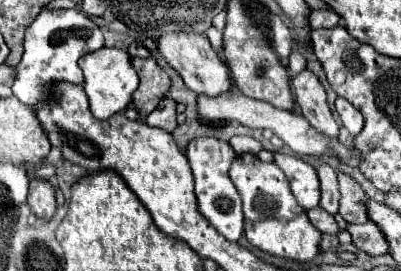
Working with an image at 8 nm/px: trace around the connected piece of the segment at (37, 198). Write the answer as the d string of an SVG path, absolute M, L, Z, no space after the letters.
M32 179L26 203L40 219L48 221L56 213L56 191L58 187L52 185L48 179Z

